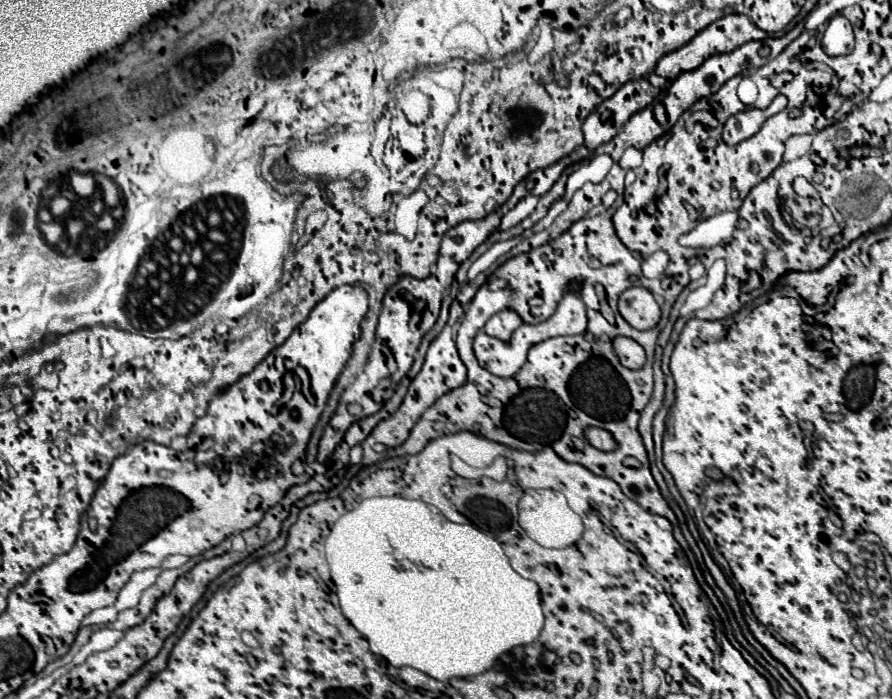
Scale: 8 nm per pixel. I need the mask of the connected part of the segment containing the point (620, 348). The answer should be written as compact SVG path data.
M616 337L612 341L614 345L614 351L616 351L616 357L620 359L620 363L628 369L640 369L644 367L646 363L646 353L644 353L644 347L638 345L634 339L628 339L628 337Z

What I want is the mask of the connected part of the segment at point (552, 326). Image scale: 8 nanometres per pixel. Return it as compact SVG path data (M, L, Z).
M558 311L558 315L552 315L546 323L540 323L540 325L520 325L514 333L512 333L512 339L510 341L500 341L500 339L494 339L490 335L486 335L484 331L480 331L474 339L474 355L478 359L478 363L498 375L498 377L504 377L504 379L510 379L512 375L516 375L520 371L520 367L524 365L526 361L526 353L530 349L532 343L540 343L544 339L550 339L550 337L556 337L556 327L568 327L568 315L562 315Z

